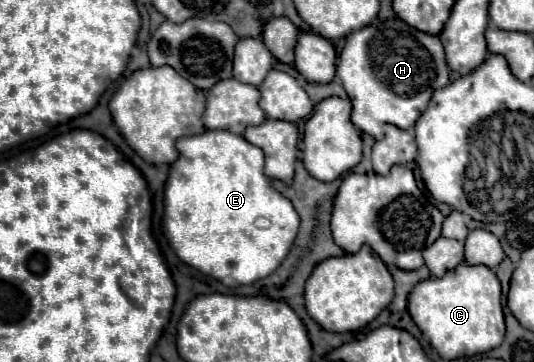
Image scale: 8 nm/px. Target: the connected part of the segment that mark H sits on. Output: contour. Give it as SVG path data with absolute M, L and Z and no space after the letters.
M376 19L364 29L350 33L346 37L344 51L340 53L336 75L342 79L342 85L352 101L352 123L360 131L372 135L374 139L384 137L384 125L388 123L400 129L410 129L428 107L434 87L444 87L450 81L450 69L444 61L444 49L440 39L428 33L420 33L418 29L412 29L400 19L388 19L388 21Z

